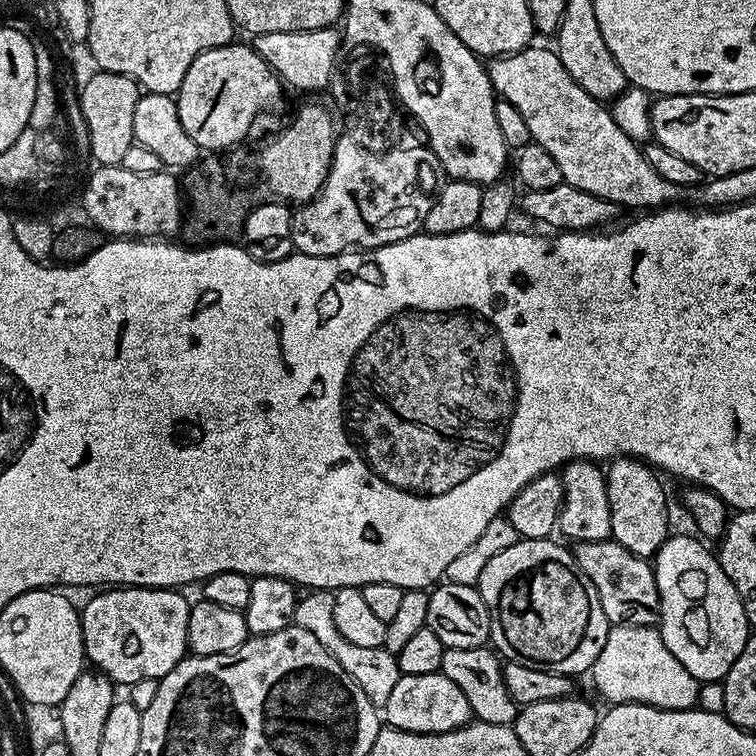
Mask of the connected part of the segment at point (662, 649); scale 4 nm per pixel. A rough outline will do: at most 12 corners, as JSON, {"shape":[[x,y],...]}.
{"shape":[[611,625],[602,674],[650,690],[658,708],[697,707],[696,680],[659,627]]}

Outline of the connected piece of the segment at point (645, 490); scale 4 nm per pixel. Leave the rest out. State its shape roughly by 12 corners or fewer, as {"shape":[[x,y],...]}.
{"shape":[[649,465],[606,468],[611,539],[655,557],[670,535],[668,496]]}

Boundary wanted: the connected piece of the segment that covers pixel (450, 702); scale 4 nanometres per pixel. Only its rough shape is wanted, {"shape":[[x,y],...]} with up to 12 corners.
{"shape":[[441,671],[400,675],[382,709],[387,727],[458,730],[466,694]]}

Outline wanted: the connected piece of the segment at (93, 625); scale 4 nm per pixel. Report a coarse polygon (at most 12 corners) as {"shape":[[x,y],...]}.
{"shape":[[112,586],[80,612],[113,685],[160,681],[188,652],[190,600]]}

